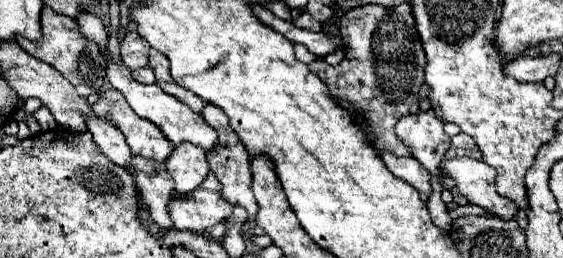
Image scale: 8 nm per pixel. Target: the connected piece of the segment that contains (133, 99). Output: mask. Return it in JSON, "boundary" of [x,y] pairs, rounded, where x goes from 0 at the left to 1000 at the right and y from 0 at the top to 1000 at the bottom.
{"boundary":[[[190,221],[190,306],[194,306],[194,322],[208,353],[215,353],[222,368],[226,399],[233,407],[233,422],[247,453],[275,477],[286,500],[286,516],[304,547],[307,570],[321,562],[325,547],[336,547],[343,562],[353,562],[368,593],[385,570],[385,508],[378,492],[371,492],[353,438],[343,438],[336,415],[329,415],[329,399],[321,399],[318,384],[307,384],[307,368],[286,353],[275,322],[272,329],[254,329],[254,322],[236,314],[233,306],[233,275],[218,244],[201,244],[197,221]]]}

